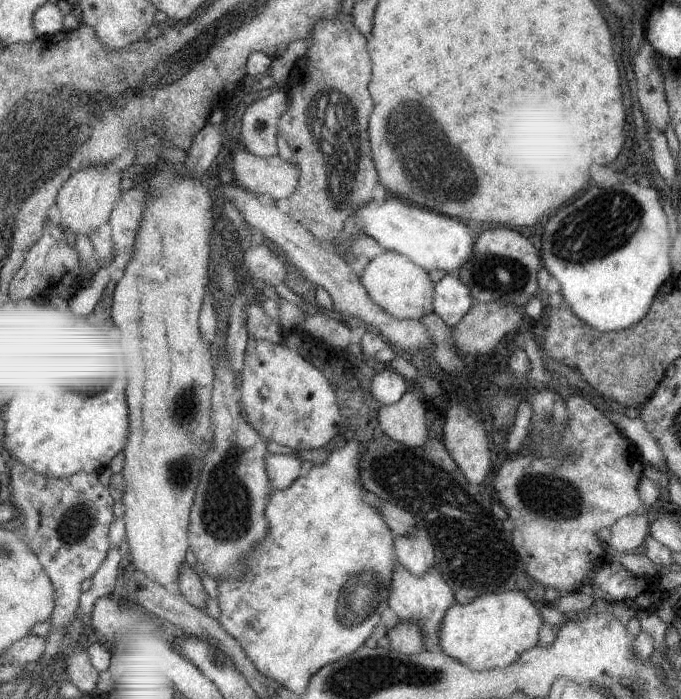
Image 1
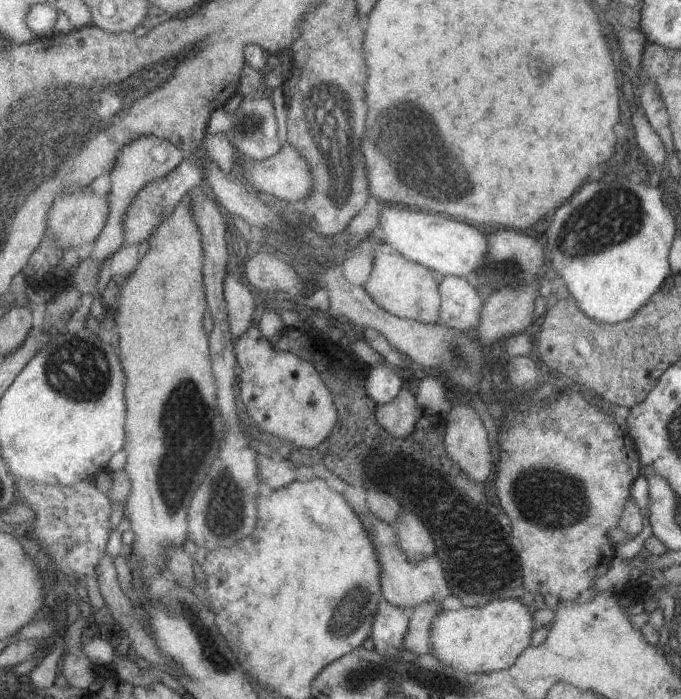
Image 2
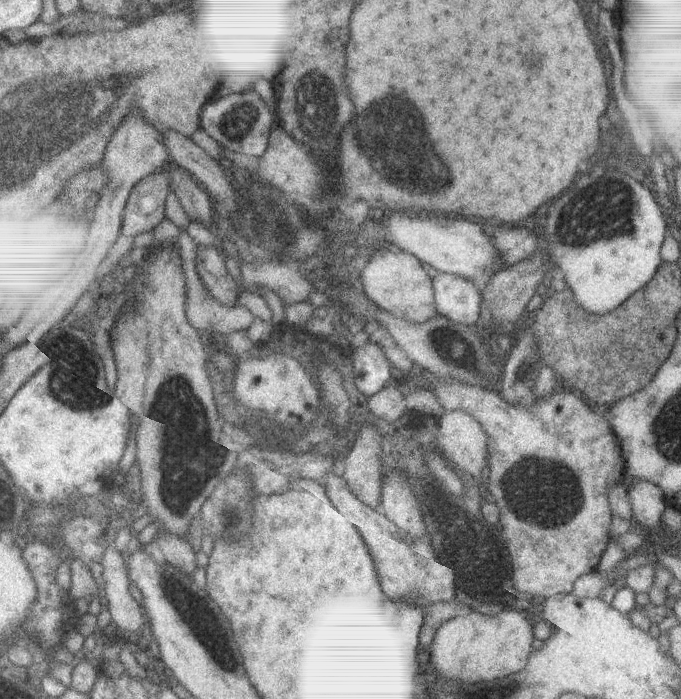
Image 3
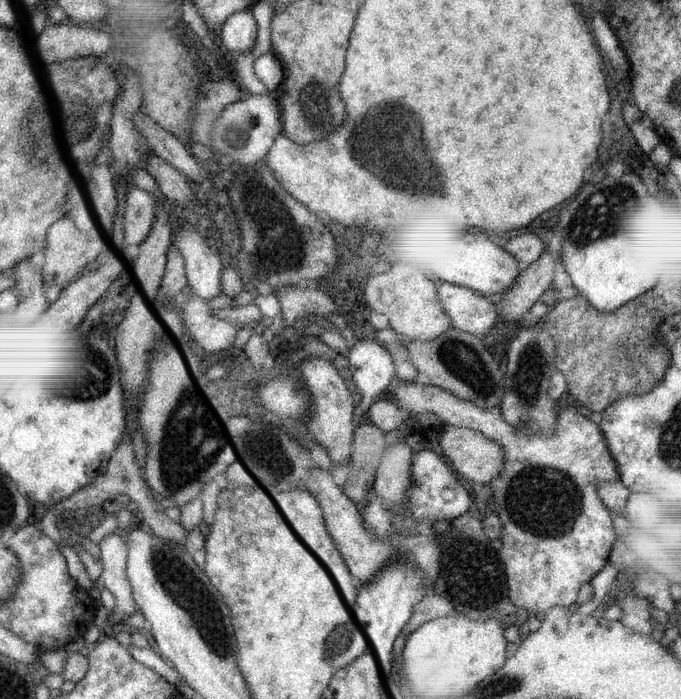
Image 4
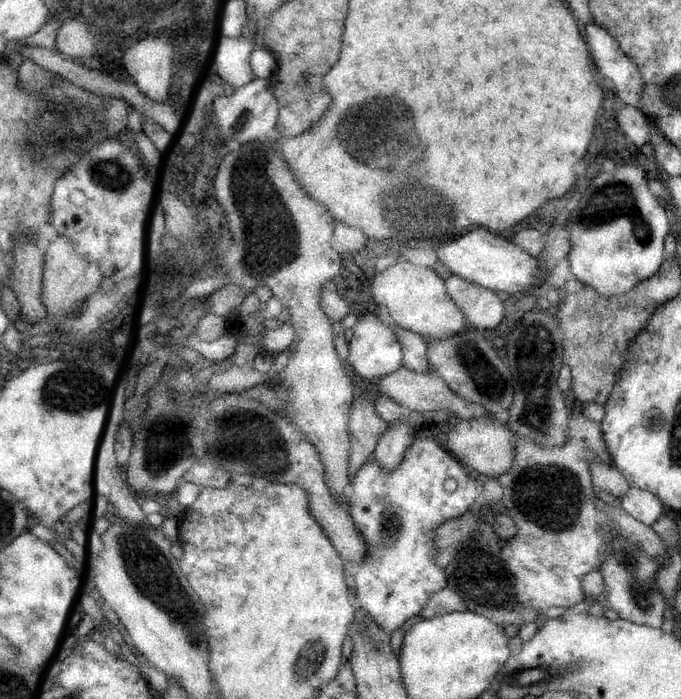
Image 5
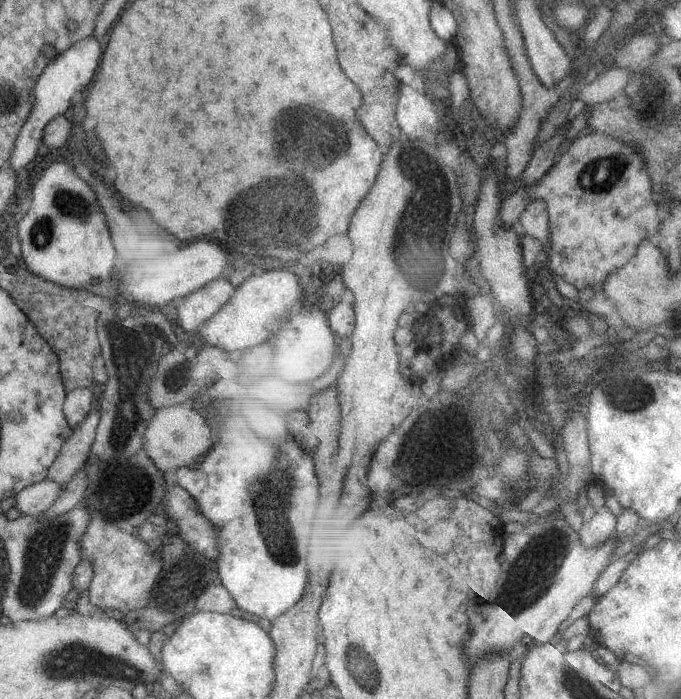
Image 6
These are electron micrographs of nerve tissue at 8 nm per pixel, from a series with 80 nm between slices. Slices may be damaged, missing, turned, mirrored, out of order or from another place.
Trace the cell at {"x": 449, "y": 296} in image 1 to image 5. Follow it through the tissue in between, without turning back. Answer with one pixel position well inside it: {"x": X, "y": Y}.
{"x": 483, "y": 308}

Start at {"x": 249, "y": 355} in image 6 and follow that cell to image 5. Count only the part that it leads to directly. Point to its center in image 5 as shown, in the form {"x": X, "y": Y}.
{"x": 414, "y": 347}

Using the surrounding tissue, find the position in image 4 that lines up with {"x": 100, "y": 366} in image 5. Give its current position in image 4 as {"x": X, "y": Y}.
{"x": 97, "y": 357}

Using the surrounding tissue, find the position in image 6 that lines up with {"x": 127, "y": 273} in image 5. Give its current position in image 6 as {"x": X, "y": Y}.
{"x": 578, "y": 274}

